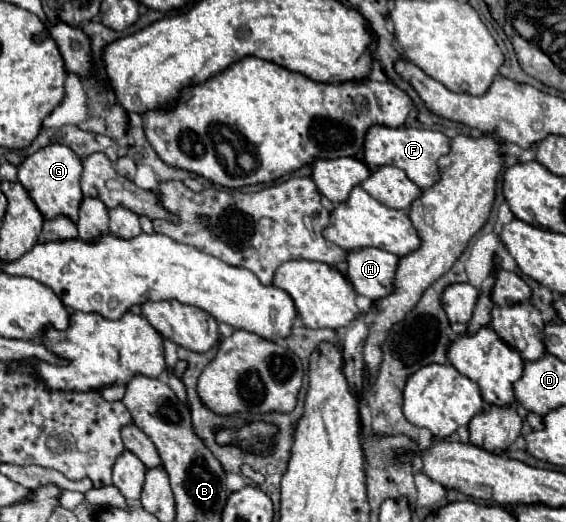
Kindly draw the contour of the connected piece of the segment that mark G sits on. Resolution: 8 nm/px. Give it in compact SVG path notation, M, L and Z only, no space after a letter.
M49 144L37 150L35 154L27 156L19 164L19 182L27 188L29 196L33 198L33 202L37 204L37 208L45 218L63 214L71 216L71 220L77 220L77 210L83 200L79 178L81 178L81 160L65 144Z

